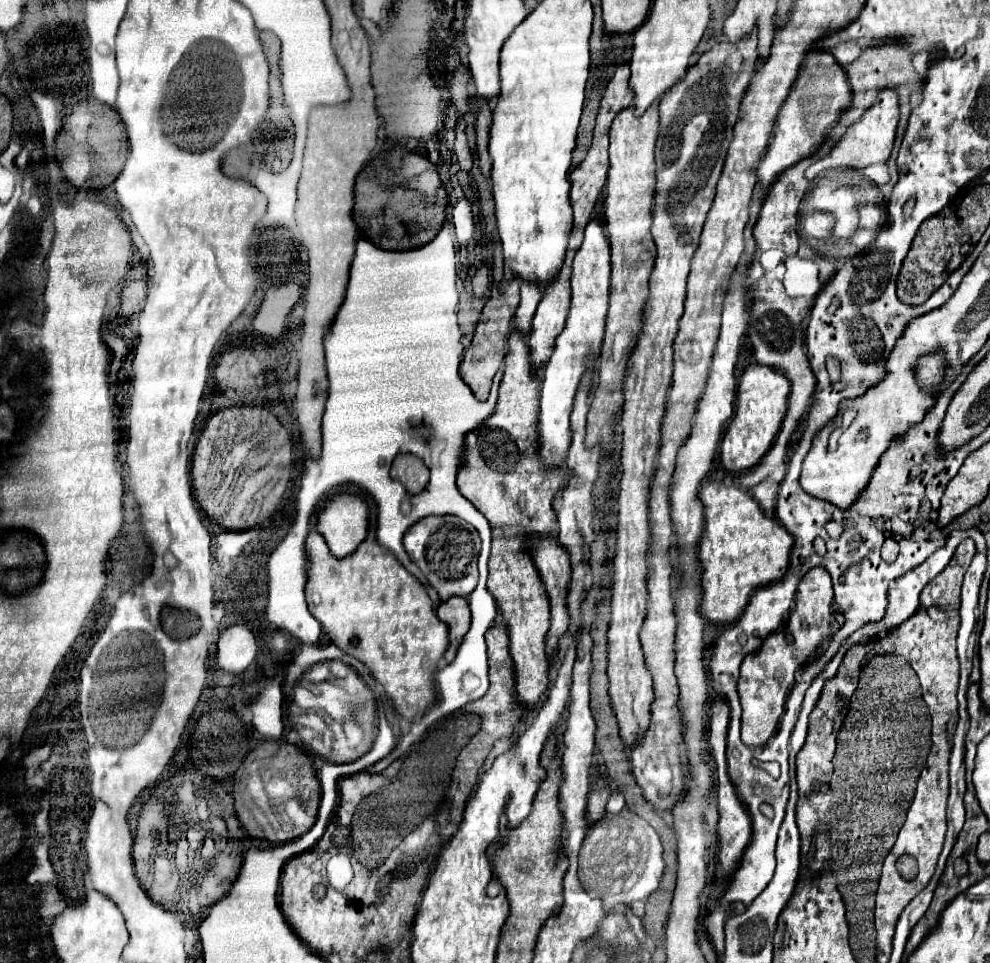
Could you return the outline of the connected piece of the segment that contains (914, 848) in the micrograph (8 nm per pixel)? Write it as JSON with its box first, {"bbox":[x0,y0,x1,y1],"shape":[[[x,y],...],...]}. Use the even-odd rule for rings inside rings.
{"bbox":[889,747,949,893],"shape":[[[931,747],[931,753],[927,757],[927,765],[921,771],[921,777],[917,781],[917,791],[915,791],[915,799],[909,807],[907,819],[899,831],[899,837],[893,845],[893,849],[889,851],[889,857],[899,857],[903,853],[909,853],[917,859],[919,863],[919,875],[913,879],[913,893],[919,893],[925,889],[925,885],[929,883],[929,879],[933,877],[935,865],[937,865],[937,857],[941,853],[941,845],[943,845],[943,837],[945,837],[945,809],[947,809],[947,795],[949,795],[949,749],[941,749],[941,747]]]}

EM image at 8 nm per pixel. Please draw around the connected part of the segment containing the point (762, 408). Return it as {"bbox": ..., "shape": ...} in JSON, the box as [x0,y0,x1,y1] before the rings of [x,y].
{"bbox":[721,365,791,471],"shape":[[[749,365],[743,375],[739,377],[737,385],[737,403],[735,403],[735,415],[723,435],[721,441],[721,461],[725,469],[729,471],[741,471],[755,467],[761,457],[769,451],[783,419],[787,413],[787,399],[789,399],[791,383],[789,379],[767,367],[767,365]]]}

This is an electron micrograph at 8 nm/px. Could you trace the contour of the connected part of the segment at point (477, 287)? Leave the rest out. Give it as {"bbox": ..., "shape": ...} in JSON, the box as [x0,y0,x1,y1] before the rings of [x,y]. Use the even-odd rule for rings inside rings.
{"bbox":[472,264,490,296],"shape":[[[484,264],[476,271],[472,279],[473,292],[477,296],[482,296],[489,288],[490,274],[488,267]]]}

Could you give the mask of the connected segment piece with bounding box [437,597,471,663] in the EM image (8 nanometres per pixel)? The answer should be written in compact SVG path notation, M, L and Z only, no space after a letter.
M453 597L445 603L439 605L437 609L437 615L443 623L449 625L449 649L445 653L445 661L447 663L453 663L455 655L457 655L457 649L463 641L463 637L467 635L469 627L471 627L471 611L469 611L469 603L465 597Z

